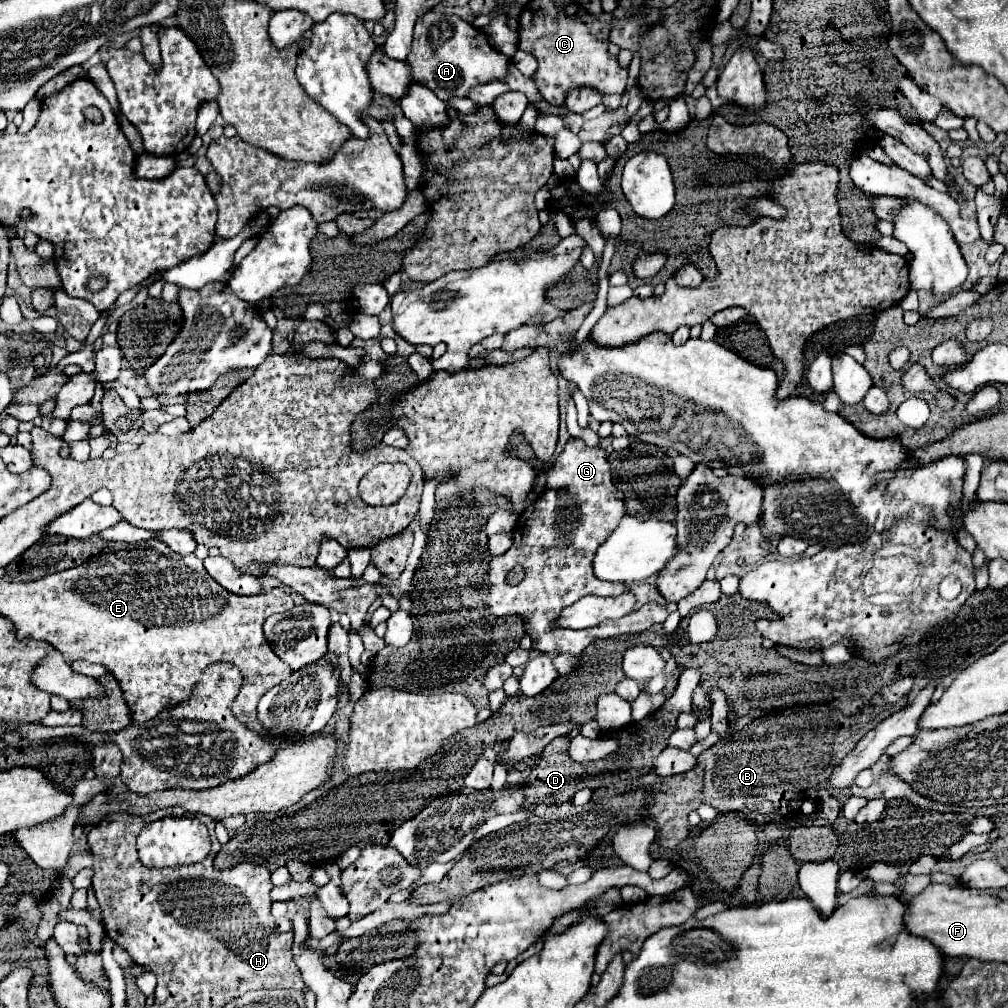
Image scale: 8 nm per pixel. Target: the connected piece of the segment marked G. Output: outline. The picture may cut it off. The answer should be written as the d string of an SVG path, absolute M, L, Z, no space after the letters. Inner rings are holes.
M581 438L571 440L547 474L545 494L521 512L513 530L513 546L505 554L493 556L489 562L485 610L497 618L519 614L525 622L525 632L533 640L533 650L545 654L581 654L597 638L639 634L669 616L665 606L647 602L635 610L633 616L601 622L589 630L567 630L559 626L557 618L563 608L575 600L587 594L618 596L626 589L621 583L599 580L593 572L597 548L611 536L625 514L623 492L615 488L605 456L601 448L591 448ZM515 564L523 566L525 578L521 584L513 586L507 584L505 576Z

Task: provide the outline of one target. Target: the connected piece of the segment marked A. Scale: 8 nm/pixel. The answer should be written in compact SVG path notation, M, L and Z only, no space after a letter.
M437 10L427 12L415 24L413 48L407 56L413 68L415 82L431 88L443 102L451 98L467 98L469 90L493 80L503 80L507 76L509 58L489 44L483 30L477 30L467 20L455 14L443 14Z

